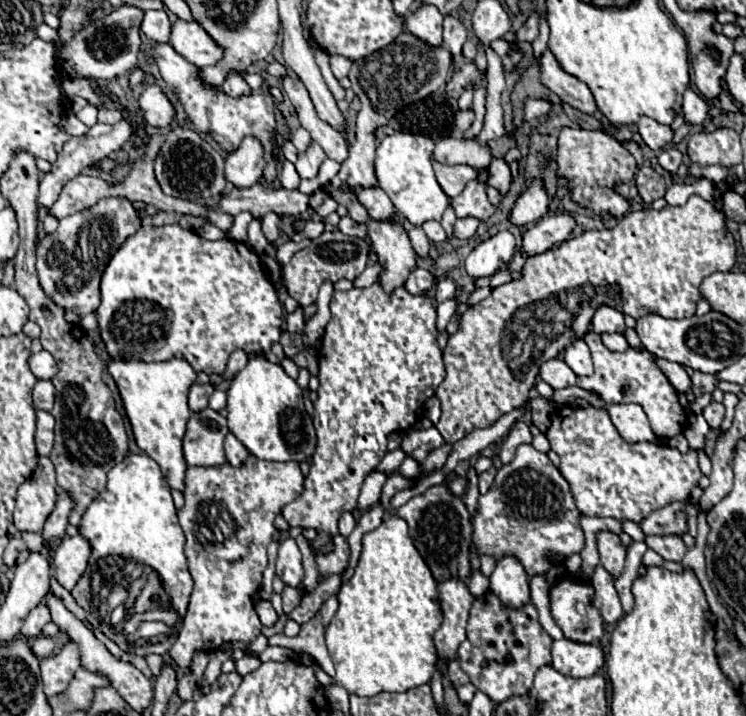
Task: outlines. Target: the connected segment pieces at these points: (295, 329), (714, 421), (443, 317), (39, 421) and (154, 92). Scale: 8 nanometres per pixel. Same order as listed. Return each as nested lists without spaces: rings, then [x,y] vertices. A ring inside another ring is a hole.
[[[298,306],[298,308],[291,314],[287,315],[287,327],[286,330],[290,333],[302,333],[305,320],[304,314],[302,312],[302,307]]]
[[[708,404],[704,408],[704,418],[710,424],[710,428],[720,428],[724,418],[724,406],[722,404]]]
[[[450,298],[450,300],[446,300],[446,302],[442,302],[442,304],[438,304],[438,318],[436,318],[436,332],[440,334],[444,328],[446,328],[446,324],[450,322],[450,318],[454,316],[454,312],[456,312],[456,300],[454,298]]]
[[[36,412],[36,448],[39,456],[49,456],[54,442],[54,418],[52,414]]]
[[[148,86],[140,96],[140,110],[144,114],[144,122],[154,128],[168,128],[176,116],[170,100],[158,86]]]

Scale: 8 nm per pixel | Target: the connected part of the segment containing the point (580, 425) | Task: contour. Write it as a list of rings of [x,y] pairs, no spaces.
[[[562,406],[556,412],[560,416],[560,428],[548,428],[546,438],[550,440],[552,450],[560,456],[558,470],[570,482],[574,500],[584,516],[612,516],[616,520],[632,520],[642,522],[650,512],[670,504],[670,502],[684,502],[690,498],[694,486],[702,476],[698,468],[696,450],[688,450],[686,454],[678,452],[676,448],[654,444],[654,442],[636,442],[628,444],[618,434],[616,426],[612,424],[610,416],[600,408],[576,408],[576,406]]]

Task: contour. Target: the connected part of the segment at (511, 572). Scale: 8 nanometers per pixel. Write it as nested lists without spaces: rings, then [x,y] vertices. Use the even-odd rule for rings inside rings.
[[[502,560],[490,576],[490,592],[500,598],[506,608],[522,608],[530,602],[528,576],[518,560]]]

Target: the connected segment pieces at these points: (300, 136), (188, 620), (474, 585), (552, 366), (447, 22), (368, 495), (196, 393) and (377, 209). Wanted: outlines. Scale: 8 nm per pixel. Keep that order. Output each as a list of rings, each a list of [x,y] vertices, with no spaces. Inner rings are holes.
[[[298,128],[294,134],[292,134],[292,144],[298,148],[298,152],[302,154],[306,148],[308,148],[308,144],[310,144],[310,134],[308,134],[308,130],[306,128]]]
[[[248,456],[242,468],[230,468],[226,462],[220,468],[194,468],[190,466],[186,472],[186,490],[184,490],[184,508],[178,512],[180,526],[186,536],[184,554],[188,558],[188,570],[194,580],[194,590],[190,596],[188,612],[182,622],[182,630],[178,634],[176,644],[170,648],[168,656],[178,668],[190,668],[192,656],[196,652],[212,652],[220,648],[224,642],[252,642],[260,630],[262,622],[254,612],[254,596],[262,586],[262,572],[266,570],[268,558],[266,550],[276,534],[274,518],[282,512],[282,508],[296,500],[302,494],[304,476],[294,462],[278,464],[264,462],[254,456]]]
[[[472,550],[472,556],[470,556],[470,564],[472,564],[472,576],[470,576],[468,588],[470,588],[470,594],[474,598],[480,598],[482,594],[488,592],[488,578],[482,576],[482,572],[478,570],[480,562],[478,562],[478,556],[474,556],[474,550]]]
[[[554,358],[554,360],[548,360],[540,366],[540,378],[544,382],[548,382],[554,390],[560,390],[560,388],[568,388],[568,386],[574,386],[576,384],[576,374],[568,368],[568,364],[560,358]]]
[[[444,18],[444,42],[442,46],[452,54],[454,60],[462,58],[462,44],[466,42],[466,30],[458,18]]]
[[[372,470],[366,476],[366,480],[362,484],[362,490],[360,490],[360,498],[358,498],[358,508],[366,510],[366,508],[378,504],[380,492],[382,492],[382,486],[384,486],[386,478],[388,478],[388,474],[380,472],[380,470]]]
[[[194,384],[194,386],[190,388],[190,394],[188,394],[190,410],[192,410],[192,412],[204,410],[204,408],[208,406],[208,398],[210,398],[212,392],[214,392],[214,386],[212,386],[212,384],[204,384],[204,386]]]
[[[362,188],[356,192],[372,220],[394,220],[396,218],[398,212],[394,204],[390,202],[390,198],[382,192],[382,188]]]

